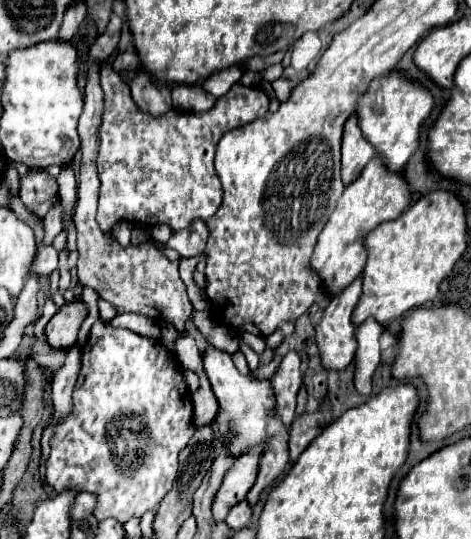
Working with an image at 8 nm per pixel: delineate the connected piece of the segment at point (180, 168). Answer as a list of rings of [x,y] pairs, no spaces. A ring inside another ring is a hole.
[[[111,65],[101,67],[101,89],[105,93],[103,113],[101,113],[101,125],[99,125],[99,155],[95,159],[101,189],[99,189],[99,209],[97,209],[97,223],[99,227],[109,233],[111,225],[117,221],[127,223],[143,223],[143,225],[157,225],[165,223],[173,231],[189,227],[189,221],[207,221],[211,215],[217,213],[221,207],[221,181],[213,167],[213,157],[219,139],[237,127],[243,127],[259,117],[263,117],[269,109],[269,97],[263,93],[261,87],[243,87],[235,83],[227,95],[223,95],[217,105],[207,111],[199,113],[201,121],[191,119],[197,115],[185,115],[177,111],[169,111],[161,117],[151,117],[137,109],[135,101],[131,99],[129,85],[119,77],[117,71],[113,71]]]

